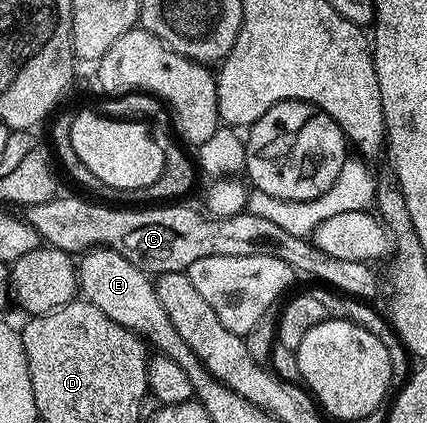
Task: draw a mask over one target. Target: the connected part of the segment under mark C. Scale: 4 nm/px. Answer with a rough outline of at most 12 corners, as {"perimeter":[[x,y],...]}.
{"perimeter":[[186,204],[29,207],[45,245],[109,248],[151,276],[204,256],[276,256],[374,300],[371,263],[336,260],[265,216]]}

